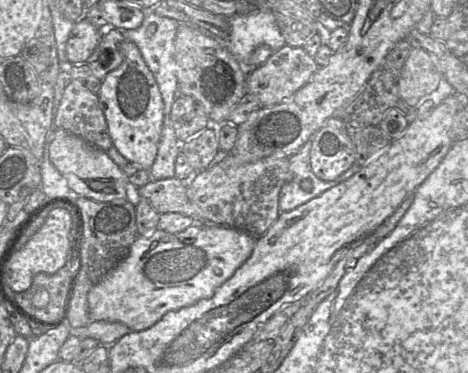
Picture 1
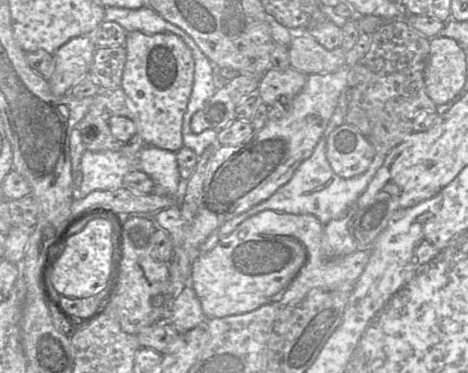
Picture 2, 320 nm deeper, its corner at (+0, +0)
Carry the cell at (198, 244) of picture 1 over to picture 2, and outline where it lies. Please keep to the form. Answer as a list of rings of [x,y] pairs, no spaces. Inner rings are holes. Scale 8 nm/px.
[[[264,210],[264,211],[261,211],[261,212],[257,213],[257,214],[255,214],[255,215],[247,218],[245,221],[243,221],[232,233],[230,233],[229,235],[227,235],[224,238],[221,238],[214,248],[212,248],[211,250],[209,250],[207,252],[200,253],[200,255],[192,262],[190,283],[189,284],[194,289],[197,297],[199,298],[199,301],[201,303],[203,312],[207,317],[207,320],[248,313],[250,311],[256,310],[259,307],[261,307],[263,305],[266,305],[266,304],[289,306],[291,304],[295,304],[298,301],[302,300],[308,294],[310,294],[311,292],[313,292],[315,290],[349,291],[349,294],[348,294],[348,301],[349,301],[349,295],[351,294],[351,291],[352,291],[355,283],[357,282],[357,280],[359,279],[360,275],[365,270],[366,265],[367,265],[367,263],[368,263],[368,261],[370,259],[370,250],[358,251],[358,252],[355,252],[353,254],[349,254],[349,255],[347,255],[345,257],[342,257],[342,258],[328,258],[327,256],[325,256],[325,254],[324,254],[324,252],[322,250],[323,232],[324,232],[324,224],[316,216],[314,216],[312,214],[288,214],[288,213],[285,213],[285,212],[277,212],[277,211],[273,211],[273,210]]]

